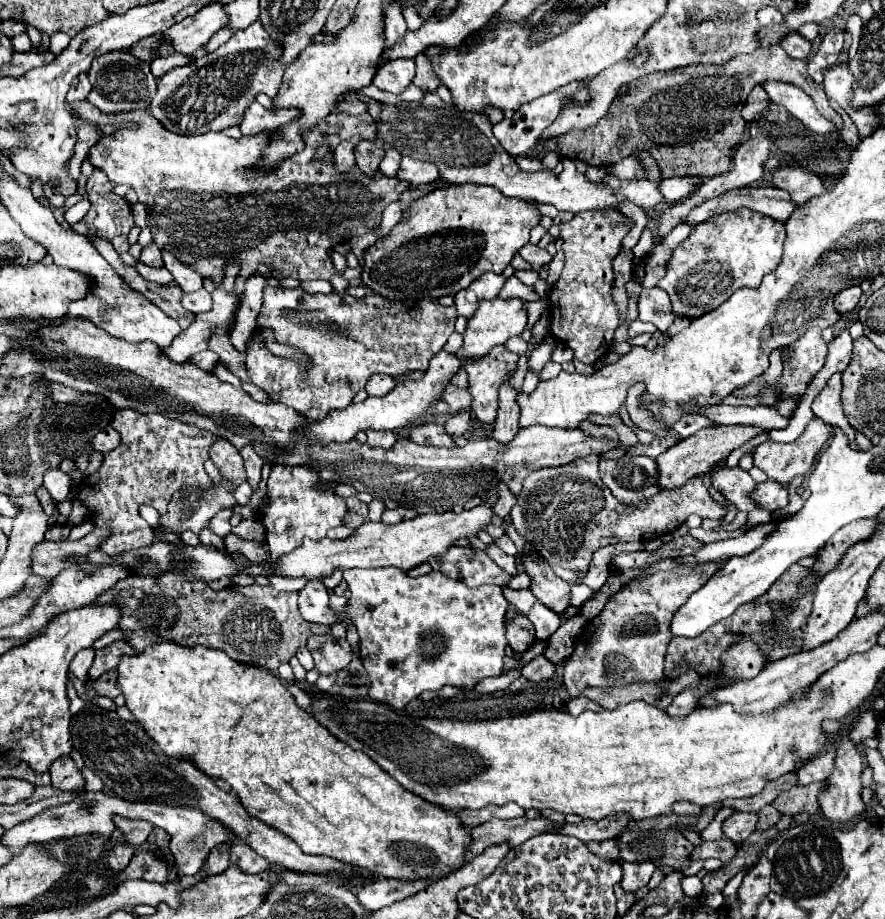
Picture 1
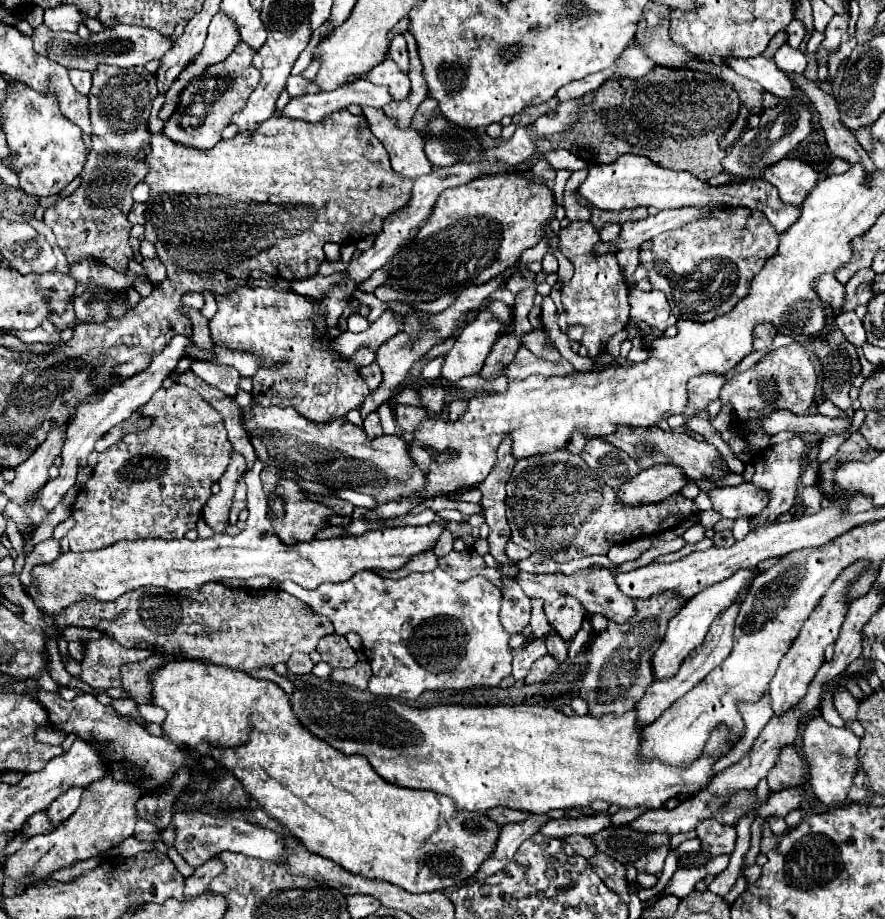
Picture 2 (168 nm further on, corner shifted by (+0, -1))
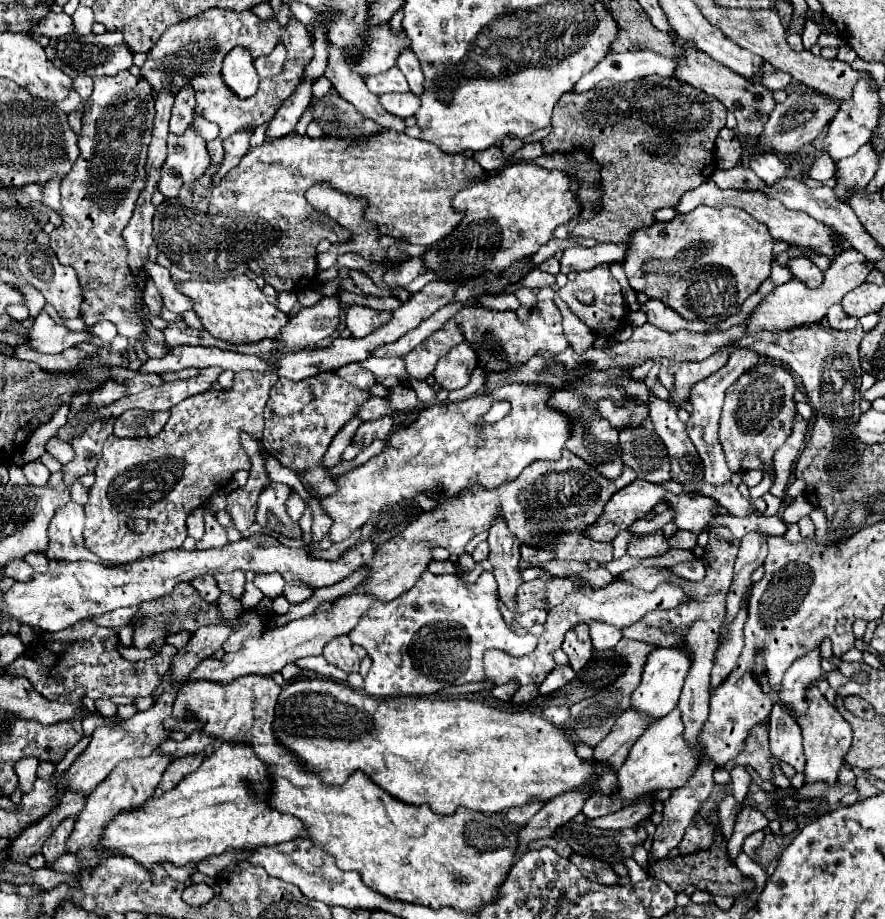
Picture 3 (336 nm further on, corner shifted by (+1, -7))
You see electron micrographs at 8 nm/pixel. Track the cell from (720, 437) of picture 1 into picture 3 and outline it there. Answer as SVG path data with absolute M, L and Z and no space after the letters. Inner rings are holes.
M633 480L631 484L627 484L625 488L621 488L619 492L615 492L611 496L611 500L605 504L601 516L585 530L587 538L597 540L597 542L613 542L613 538L621 530L627 530L635 520L643 518L649 510L653 510L653 506L659 504L663 496L665 496L665 488L663 486L651 484L651 482L645 482L645 480Z

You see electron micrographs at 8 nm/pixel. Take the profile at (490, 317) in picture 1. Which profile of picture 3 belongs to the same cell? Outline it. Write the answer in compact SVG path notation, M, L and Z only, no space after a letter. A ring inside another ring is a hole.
M459 344L451 348L451 352L437 362L433 376L443 390L451 392L463 388L469 382L471 372L475 368L477 368L477 356L473 348L469 344Z

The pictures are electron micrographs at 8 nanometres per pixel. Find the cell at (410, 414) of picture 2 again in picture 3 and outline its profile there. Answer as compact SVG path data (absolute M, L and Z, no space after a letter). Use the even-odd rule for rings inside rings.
M369 396L369 400L363 406L359 406L355 416L361 422L371 422L371 420L377 420L379 416L385 416L385 414L391 414L391 408L387 408L387 400L379 398L379 396Z

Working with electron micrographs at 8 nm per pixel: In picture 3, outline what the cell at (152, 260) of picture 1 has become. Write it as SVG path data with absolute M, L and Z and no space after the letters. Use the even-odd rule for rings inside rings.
M149 280L149 284L147 284L147 288L145 288L145 306L149 308L149 312L151 312L151 316L159 316L161 314L161 308L163 308L163 304L161 304L161 300L159 300L159 290L155 288L155 284L153 284L153 280Z

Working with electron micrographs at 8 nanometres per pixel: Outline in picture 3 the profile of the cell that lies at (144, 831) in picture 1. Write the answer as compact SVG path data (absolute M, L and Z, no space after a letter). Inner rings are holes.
M197 752L197 754L189 754L189 756L181 756L175 758L171 766L167 766L167 770L163 772L163 778L155 790L155 796L161 796L163 792L171 790L173 786L177 786L187 774L191 774L193 770L197 770L201 766L205 758L205 752Z

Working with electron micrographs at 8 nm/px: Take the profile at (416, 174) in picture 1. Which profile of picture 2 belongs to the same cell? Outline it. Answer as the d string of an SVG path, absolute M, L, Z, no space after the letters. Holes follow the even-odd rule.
M364 108L364 116L368 118L372 134L384 144L392 170L398 172L404 178L420 178L424 174L430 174L434 166L428 162L424 150L422 150L422 138L420 132L406 128L396 128L394 120L386 118L382 110L376 108Z

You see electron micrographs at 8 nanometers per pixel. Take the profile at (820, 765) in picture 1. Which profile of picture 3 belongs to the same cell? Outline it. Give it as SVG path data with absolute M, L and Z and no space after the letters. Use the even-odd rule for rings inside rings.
M757 724L755 728L751 728L747 740L745 740L745 748L743 754L737 756L735 760L731 760L729 764L725 764L727 770L731 770L737 764L743 766L751 766L763 780L771 780L771 754L769 754L769 738L767 738L767 726L765 724Z

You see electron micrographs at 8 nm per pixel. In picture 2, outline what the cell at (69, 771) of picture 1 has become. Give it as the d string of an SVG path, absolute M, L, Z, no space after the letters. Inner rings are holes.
M72 786L68 788L64 794L60 794L50 806L48 806L48 814L52 814L52 818L56 818L56 822L64 822L68 816L72 816L72 812L76 810L76 806L80 804L80 796L82 796L82 786Z

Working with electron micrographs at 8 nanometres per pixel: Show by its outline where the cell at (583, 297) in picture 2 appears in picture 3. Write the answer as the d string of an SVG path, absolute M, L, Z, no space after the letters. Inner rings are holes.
M599 264L599 266L595 266L595 268L589 270L589 272L579 272L573 282L567 282L567 286L559 290L559 296L561 296L561 300L569 306L569 310L571 310L579 320L583 320L591 330L595 330L599 336L611 336L611 334L627 320L627 308L625 308L625 302L623 302L621 286L619 286L619 282L611 276L609 264ZM575 290L593 290L593 292L595 292L595 304L593 304L593 306L583 306L583 304L573 296Z

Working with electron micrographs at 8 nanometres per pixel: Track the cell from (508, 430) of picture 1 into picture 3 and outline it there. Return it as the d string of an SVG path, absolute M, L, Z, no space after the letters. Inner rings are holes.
M497 518L495 524L489 530L489 562L495 568L493 576L499 584L499 596L507 604L509 610L513 610L515 604L515 592L521 584L521 576L517 572L519 558L521 558L521 542L517 536L513 536L507 530L507 524L503 518Z

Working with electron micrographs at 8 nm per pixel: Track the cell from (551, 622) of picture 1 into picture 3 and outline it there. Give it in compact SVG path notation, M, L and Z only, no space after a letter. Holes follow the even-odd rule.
M557 666L557 668L545 678L545 682L539 686L539 694L541 694L541 696L547 696L547 694L551 694L551 692L563 688L563 686L567 686L573 678L575 678L575 672L571 670L571 666Z

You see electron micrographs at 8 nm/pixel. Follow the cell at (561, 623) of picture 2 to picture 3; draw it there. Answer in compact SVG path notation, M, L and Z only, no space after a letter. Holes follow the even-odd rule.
M579 624L571 632L567 632L565 642L563 642L563 652L569 656L571 668L575 672L583 670L587 666L587 662L591 660L591 656L593 656L593 644L591 644L591 636L589 636L589 626Z

